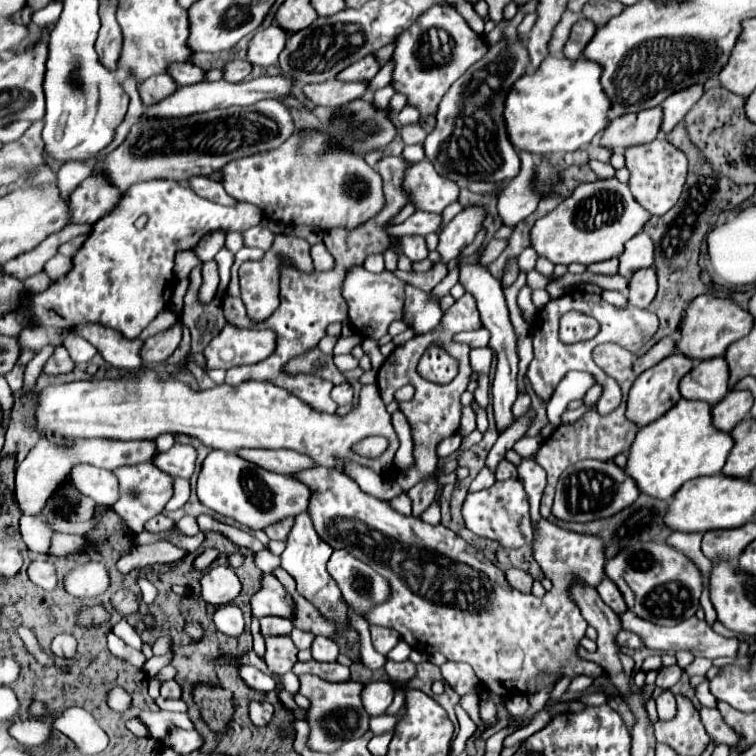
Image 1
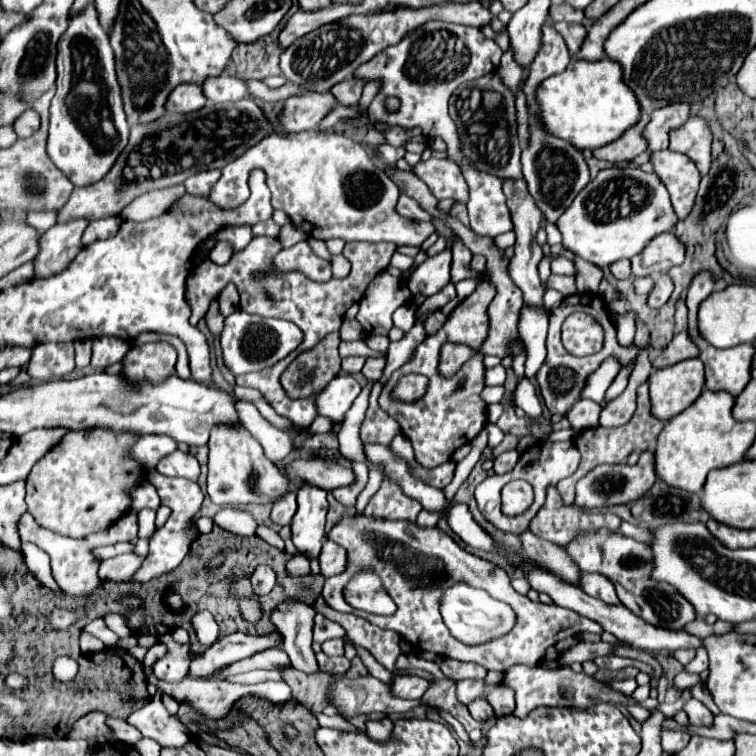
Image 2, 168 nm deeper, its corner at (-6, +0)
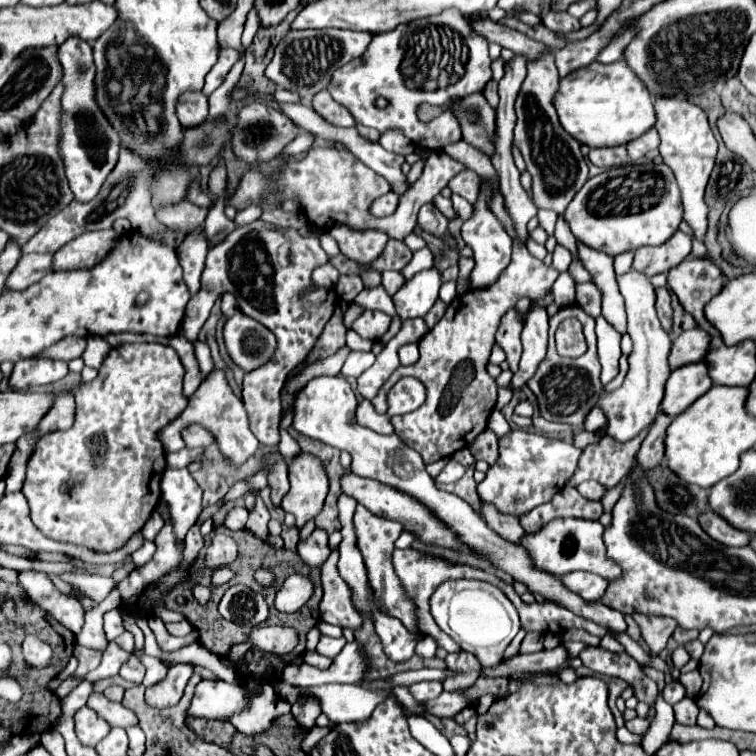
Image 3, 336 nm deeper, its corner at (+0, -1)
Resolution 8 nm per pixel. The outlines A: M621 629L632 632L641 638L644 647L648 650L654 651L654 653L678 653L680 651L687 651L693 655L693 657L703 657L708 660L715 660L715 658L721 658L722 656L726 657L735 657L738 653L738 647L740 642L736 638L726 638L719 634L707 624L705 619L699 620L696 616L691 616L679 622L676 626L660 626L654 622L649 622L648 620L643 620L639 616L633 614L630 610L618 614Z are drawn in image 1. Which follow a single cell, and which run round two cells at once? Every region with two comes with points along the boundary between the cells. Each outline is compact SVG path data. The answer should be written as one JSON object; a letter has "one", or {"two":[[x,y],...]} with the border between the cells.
{"A":"one"}

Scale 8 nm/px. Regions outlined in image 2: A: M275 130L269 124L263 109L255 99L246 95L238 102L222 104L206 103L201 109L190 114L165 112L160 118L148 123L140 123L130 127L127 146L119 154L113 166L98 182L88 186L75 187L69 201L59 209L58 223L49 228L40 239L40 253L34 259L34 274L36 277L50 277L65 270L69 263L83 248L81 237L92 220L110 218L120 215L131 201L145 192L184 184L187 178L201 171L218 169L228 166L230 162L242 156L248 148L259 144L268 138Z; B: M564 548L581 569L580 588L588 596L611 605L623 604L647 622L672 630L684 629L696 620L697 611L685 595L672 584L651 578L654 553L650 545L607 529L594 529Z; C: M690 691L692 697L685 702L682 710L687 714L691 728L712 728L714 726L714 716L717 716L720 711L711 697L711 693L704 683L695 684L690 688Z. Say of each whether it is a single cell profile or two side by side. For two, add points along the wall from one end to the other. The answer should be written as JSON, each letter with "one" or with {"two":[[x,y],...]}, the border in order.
{"A":{"two":[[90,220],[85,217],[77,217],[58,222]]},"B":{"two":[[582,573],[596,572],[604,575],[613,584],[620,603]]},"C":{"two":[[691,697],[698,699],[714,715]]}}

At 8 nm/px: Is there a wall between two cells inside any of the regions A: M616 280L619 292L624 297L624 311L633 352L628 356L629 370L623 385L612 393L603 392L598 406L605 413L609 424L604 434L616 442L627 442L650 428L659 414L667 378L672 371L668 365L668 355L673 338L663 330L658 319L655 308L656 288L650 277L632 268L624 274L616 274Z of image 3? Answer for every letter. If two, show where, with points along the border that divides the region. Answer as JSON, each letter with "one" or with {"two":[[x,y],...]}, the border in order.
{"A":"one"}

